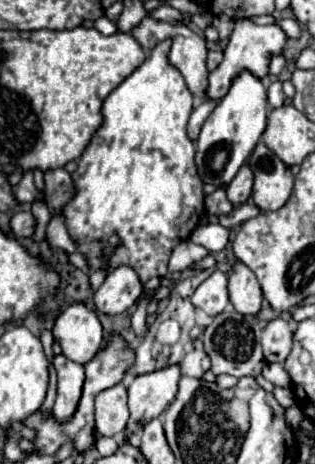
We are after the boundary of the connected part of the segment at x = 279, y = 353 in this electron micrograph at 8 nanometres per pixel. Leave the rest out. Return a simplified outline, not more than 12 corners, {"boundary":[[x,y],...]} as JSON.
{"boundary":[[285,318],[267,322],[261,338],[265,360],[283,364],[293,328]]}

